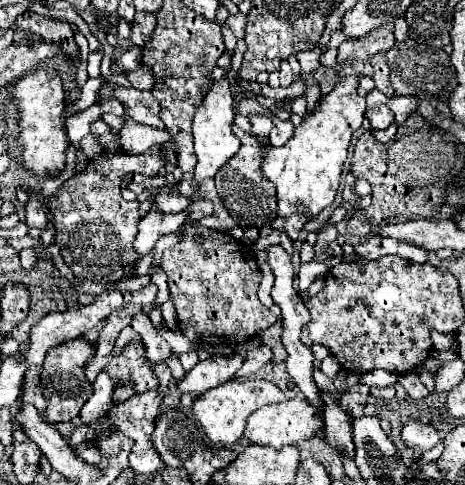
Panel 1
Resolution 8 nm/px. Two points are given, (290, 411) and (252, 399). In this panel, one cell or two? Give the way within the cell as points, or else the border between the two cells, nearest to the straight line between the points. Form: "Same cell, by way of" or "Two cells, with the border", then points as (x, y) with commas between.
Two cells, with the border (243, 441), (247, 420), (254, 411), (268, 405), (286, 402), (287, 399)

